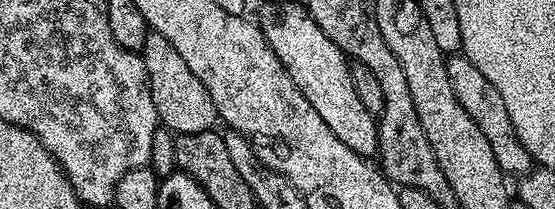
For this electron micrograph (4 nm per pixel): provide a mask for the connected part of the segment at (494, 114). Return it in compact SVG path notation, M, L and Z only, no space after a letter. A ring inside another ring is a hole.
M462 54L449 55L447 62L446 74L450 74L450 86L454 86L454 98L462 102L462 110L466 110L466 114L470 114L474 122L478 122L478 130L486 134L486 142L490 142L490 150L494 150L494 158L500 169L509 177L513 176L512 178L531 172L534 167L532 156L522 146L498 90L494 90L494 86L486 82L486 77L480 73L478 66L474 66L474 62L470 62Z

